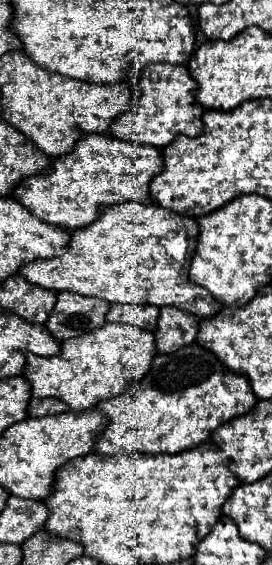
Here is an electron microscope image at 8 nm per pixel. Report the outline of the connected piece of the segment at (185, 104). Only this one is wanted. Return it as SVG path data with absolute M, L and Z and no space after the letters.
M156 63L142 71L142 81L138 83L140 99L138 105L120 115L112 121L112 135L118 139L132 139L136 143L148 143L158 149L164 149L174 141L176 135L188 135L196 137L202 133L202 113L204 107L198 105L194 91L196 81L192 81L192 75L182 65L168 65L168 63Z

